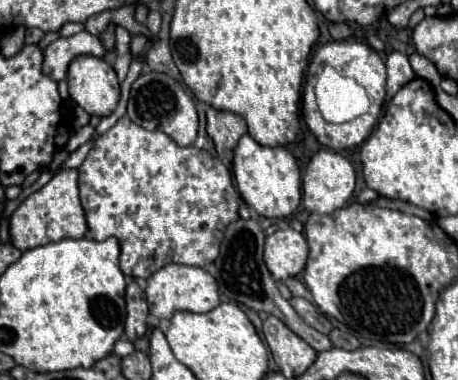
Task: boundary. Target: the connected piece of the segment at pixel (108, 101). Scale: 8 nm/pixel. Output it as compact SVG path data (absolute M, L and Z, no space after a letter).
M79 56L69 66L69 94L87 114L109 116L119 102L119 80L115 70L95 56Z

